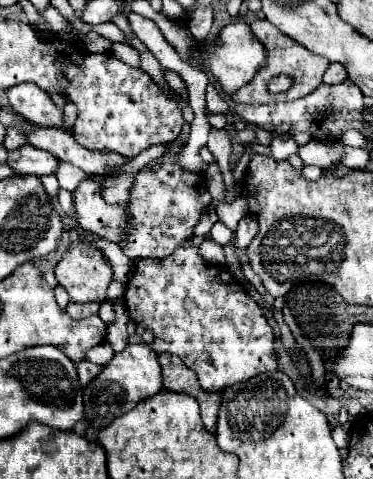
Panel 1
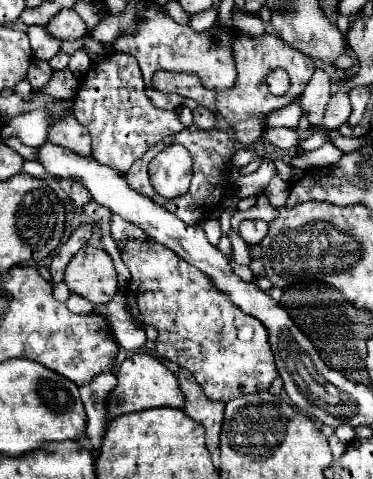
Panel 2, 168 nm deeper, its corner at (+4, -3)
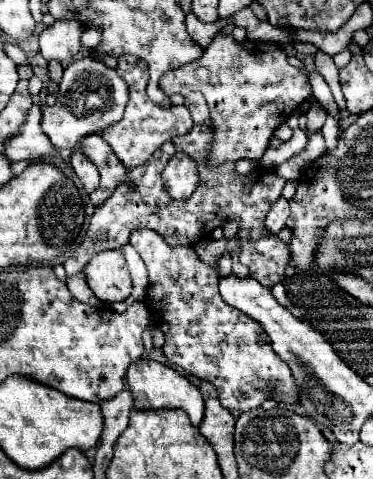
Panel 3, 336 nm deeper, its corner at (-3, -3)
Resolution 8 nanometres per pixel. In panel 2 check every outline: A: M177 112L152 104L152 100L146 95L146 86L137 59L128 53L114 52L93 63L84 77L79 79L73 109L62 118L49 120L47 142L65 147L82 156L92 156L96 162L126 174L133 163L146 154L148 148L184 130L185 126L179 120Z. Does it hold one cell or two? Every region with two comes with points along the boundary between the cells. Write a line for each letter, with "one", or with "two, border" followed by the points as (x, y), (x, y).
A: two, border (71, 111), (72, 115), (88, 132), (91, 155)

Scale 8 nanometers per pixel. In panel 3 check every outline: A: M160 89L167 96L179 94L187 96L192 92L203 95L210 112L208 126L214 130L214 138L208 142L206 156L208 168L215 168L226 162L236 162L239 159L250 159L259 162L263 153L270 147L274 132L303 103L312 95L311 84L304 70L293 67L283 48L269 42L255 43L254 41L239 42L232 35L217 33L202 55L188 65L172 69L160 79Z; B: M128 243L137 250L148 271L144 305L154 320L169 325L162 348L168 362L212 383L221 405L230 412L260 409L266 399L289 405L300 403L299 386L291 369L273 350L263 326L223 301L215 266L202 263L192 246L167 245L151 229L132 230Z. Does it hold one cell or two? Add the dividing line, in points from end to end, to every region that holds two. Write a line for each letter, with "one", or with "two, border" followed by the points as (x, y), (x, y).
A: one
B: one

